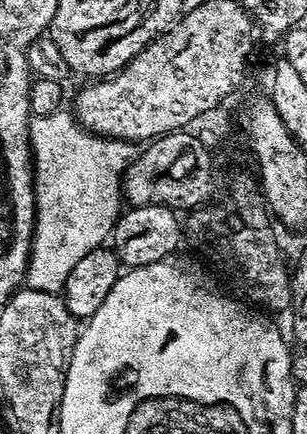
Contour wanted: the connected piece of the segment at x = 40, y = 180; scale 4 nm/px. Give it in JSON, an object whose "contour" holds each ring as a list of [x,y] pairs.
{"contour":[[[60,110],[48,116],[37,116],[31,122],[31,146],[33,149],[33,171],[35,174],[35,237],[31,239],[31,250],[51,250],[51,252],[87,252],[92,248],[98,248],[103,240],[112,235],[115,221],[121,215],[121,177],[127,170],[132,159],[132,145],[125,140],[113,140],[110,136],[96,136],[94,132],[88,132],[78,119],[70,111]]]}

